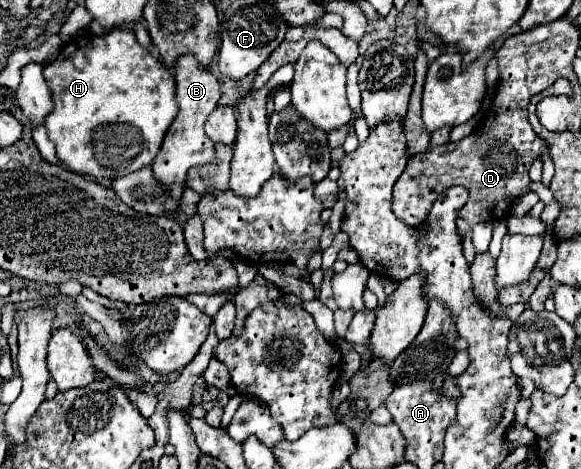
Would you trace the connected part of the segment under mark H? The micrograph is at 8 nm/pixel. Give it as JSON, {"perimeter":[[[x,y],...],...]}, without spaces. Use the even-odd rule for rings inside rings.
{"perimeter":[[[112,29],[104,35],[74,37],[60,49],[60,55],[44,67],[44,79],[52,91],[54,103],[44,125],[48,139],[56,147],[58,159],[70,171],[94,177],[100,183],[148,167],[160,149],[166,129],[178,113],[174,101],[174,75],[148,49],[138,45],[134,31],[130,29]]]}

